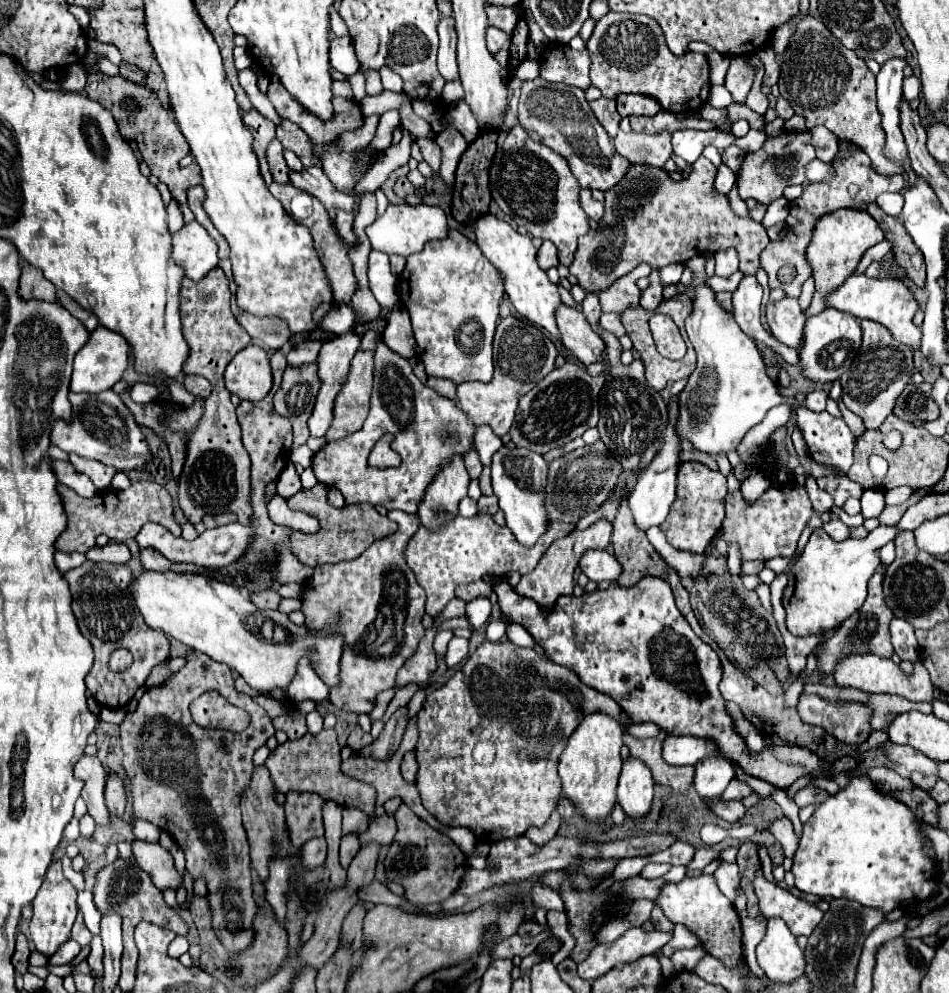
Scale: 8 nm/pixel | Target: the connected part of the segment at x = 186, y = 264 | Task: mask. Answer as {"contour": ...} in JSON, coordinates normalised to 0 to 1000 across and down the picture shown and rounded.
{"contour":[[[208,223],[193,227],[191,233],[182,237],[182,259],[184,265],[193,267],[197,279],[212,283],[222,271],[229,269],[231,249]]]}

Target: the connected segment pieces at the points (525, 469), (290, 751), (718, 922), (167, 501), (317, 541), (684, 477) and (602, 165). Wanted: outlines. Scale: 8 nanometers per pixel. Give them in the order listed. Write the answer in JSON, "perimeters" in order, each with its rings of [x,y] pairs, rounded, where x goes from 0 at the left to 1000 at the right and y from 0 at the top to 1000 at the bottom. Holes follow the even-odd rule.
{"perimeters":[[[[528,450],[519,458],[517,468],[517,484],[519,484],[519,496],[526,503],[526,513],[532,517],[532,529],[538,533],[541,541],[553,549],[562,551],[570,539],[576,537],[579,531],[579,519],[574,513],[574,488],[576,488],[576,470],[579,466],[568,458],[547,458],[543,452]],[[557,480],[557,484],[553,484]]],[[[340,734],[334,740],[319,740],[317,744],[302,746],[294,750],[286,760],[281,762],[279,772],[286,778],[286,787],[292,797],[302,799],[302,797],[326,797],[334,799],[340,805],[349,805],[357,809],[359,813],[376,813],[383,815],[385,819],[393,821],[395,815],[395,795],[387,789],[374,787],[366,780],[359,778],[359,752],[355,748],[353,736],[351,734]]],[[[737,881],[737,883],[722,883],[718,889],[701,891],[694,901],[694,911],[703,925],[709,930],[722,932],[741,952],[741,956],[762,968],[768,976],[783,972],[783,954],[781,954],[781,927],[766,903],[756,893],[751,881]]],[[[140,484],[134,494],[123,494],[121,496],[123,501],[87,503],[68,488],[62,488],[62,498],[66,503],[66,509],[68,509],[68,515],[73,521],[73,529],[58,547],[60,555],[92,557],[96,551],[100,551],[100,543],[106,537],[111,537],[119,545],[134,545],[134,543],[140,543],[146,537],[146,533],[157,525],[168,527],[168,529],[176,531],[184,541],[191,541],[191,531],[182,523],[180,501],[174,490],[170,490],[161,484]]],[[[334,486],[330,492],[317,492],[311,498],[302,503],[302,509],[307,513],[319,513],[321,517],[332,517],[336,521],[338,533],[336,537],[321,539],[321,537],[307,537],[307,553],[311,553],[311,559],[321,565],[321,569],[340,569],[340,567],[355,567],[364,563],[374,563],[387,549],[393,545],[399,545],[404,541],[410,541],[418,535],[418,529],[408,523],[406,519],[399,519],[393,509],[380,507],[380,509],[366,509],[361,513],[349,511],[345,505],[345,490],[340,486]]],[[[720,466],[715,472],[713,503],[707,509],[705,521],[697,529],[703,545],[711,553],[741,557],[749,543],[758,537],[758,529],[762,525],[762,496],[766,496],[766,482],[762,476],[751,474],[741,466]]],[[[570,78],[551,84],[547,100],[547,124],[553,130],[564,132],[572,146],[597,160],[602,174],[608,178],[614,190],[640,192],[656,180],[656,174],[661,174],[661,160],[648,154],[642,134],[627,120],[627,114],[623,112],[612,90],[593,84],[579,84]]]]}

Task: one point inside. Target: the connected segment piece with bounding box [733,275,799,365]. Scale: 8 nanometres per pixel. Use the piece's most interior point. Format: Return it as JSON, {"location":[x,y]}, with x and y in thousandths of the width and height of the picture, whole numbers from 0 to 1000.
{"location":[787,301]}

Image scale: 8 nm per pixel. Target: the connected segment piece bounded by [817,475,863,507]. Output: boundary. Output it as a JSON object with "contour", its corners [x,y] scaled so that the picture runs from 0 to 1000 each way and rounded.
{"contour":[[[869,478],[869,480],[863,480],[861,486],[867,494],[871,494],[880,503],[880,509],[884,511],[888,511],[888,507],[895,501],[907,503],[907,496],[909,496],[909,490],[905,486],[895,484],[895,480],[890,478]]]}

